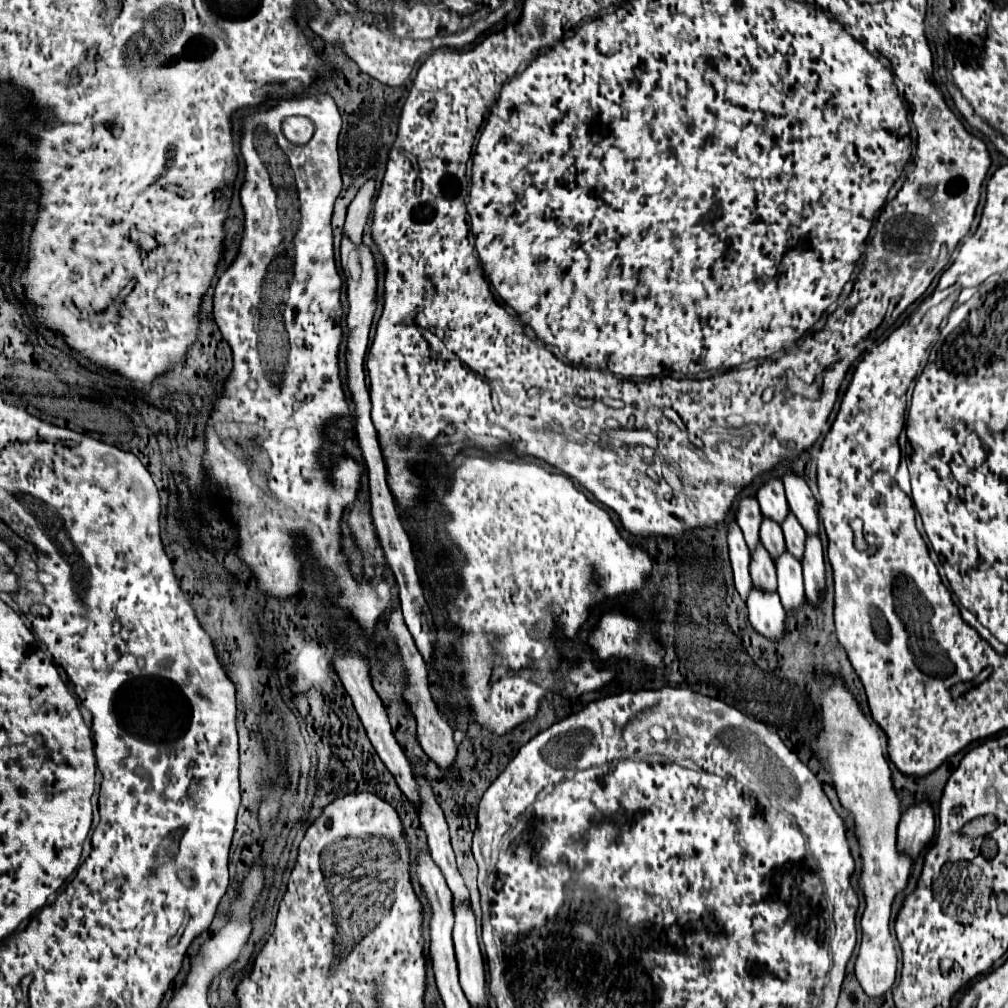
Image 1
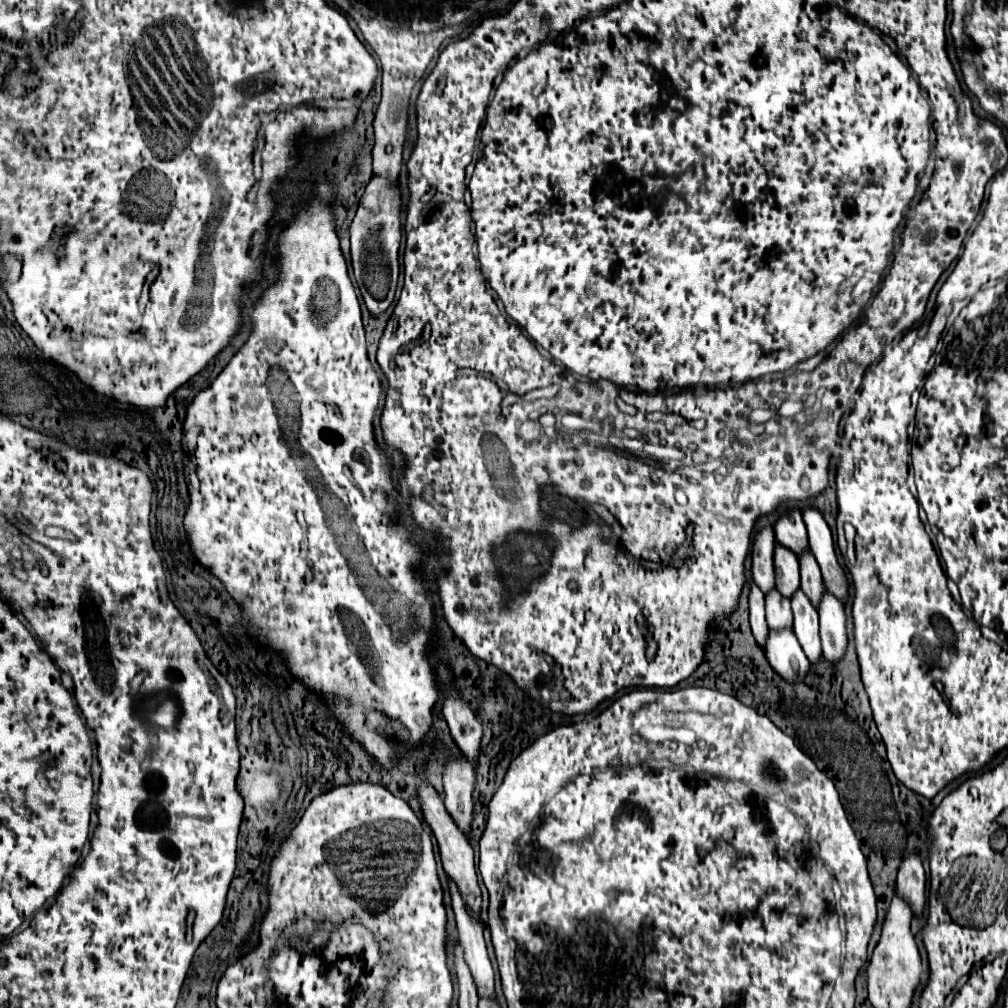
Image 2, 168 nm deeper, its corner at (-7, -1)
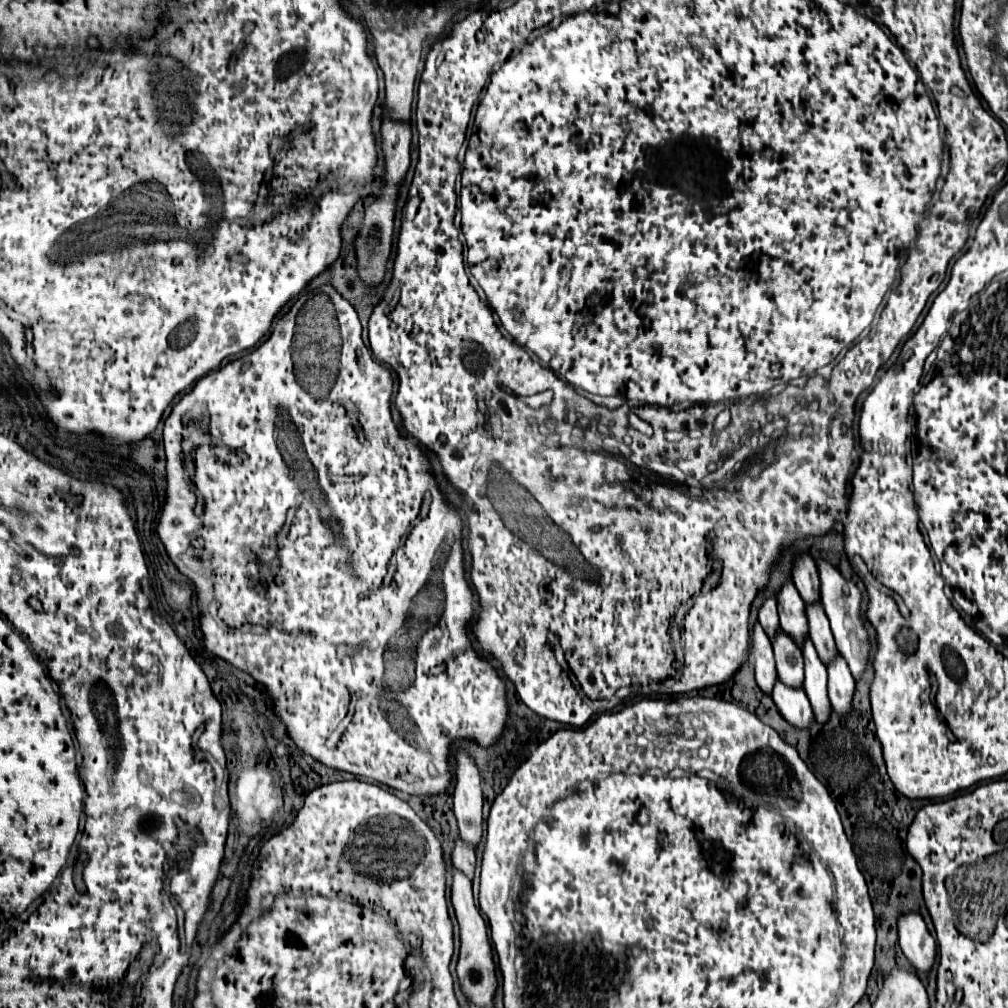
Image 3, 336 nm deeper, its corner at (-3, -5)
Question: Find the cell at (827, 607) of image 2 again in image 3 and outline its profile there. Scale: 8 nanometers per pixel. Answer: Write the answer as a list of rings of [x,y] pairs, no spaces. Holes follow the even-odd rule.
[[[836,654],[828,664],[828,696],[832,702],[832,708],[836,708],[840,714],[850,710],[852,694],[854,694],[854,678],[850,674],[850,668],[842,654]]]

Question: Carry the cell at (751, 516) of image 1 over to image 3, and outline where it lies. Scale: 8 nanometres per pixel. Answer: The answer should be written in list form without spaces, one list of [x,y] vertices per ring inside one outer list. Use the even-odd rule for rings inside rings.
[[[768,596],[760,610],[758,610],[758,620],[764,628],[764,632],[772,638],[772,634],[776,632],[776,626],[778,626],[778,612],[776,612],[776,598],[774,596]]]

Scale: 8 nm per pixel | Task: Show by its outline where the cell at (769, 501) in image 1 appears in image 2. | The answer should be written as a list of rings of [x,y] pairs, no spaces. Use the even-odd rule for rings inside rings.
[[[794,508],[790,514],[782,516],[776,526],[776,540],[788,548],[790,552],[794,552],[798,558],[808,550],[808,534],[806,534],[806,526],[802,520],[802,514],[798,508]]]

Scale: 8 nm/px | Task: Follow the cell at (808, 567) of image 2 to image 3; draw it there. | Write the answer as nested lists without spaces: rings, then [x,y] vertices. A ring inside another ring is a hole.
[[[820,602],[806,604],[806,618],[808,618],[808,636],[812,638],[816,650],[820,652],[822,662],[828,662],[828,658],[832,658],[832,650],[836,650],[836,646],[834,646],[828,618],[826,618]]]

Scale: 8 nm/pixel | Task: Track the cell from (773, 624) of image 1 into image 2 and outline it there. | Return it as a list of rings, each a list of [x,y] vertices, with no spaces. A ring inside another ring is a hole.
[[[770,630],[766,642],[766,658],[772,670],[788,682],[800,682],[800,678],[808,674],[810,662],[792,630]]]

